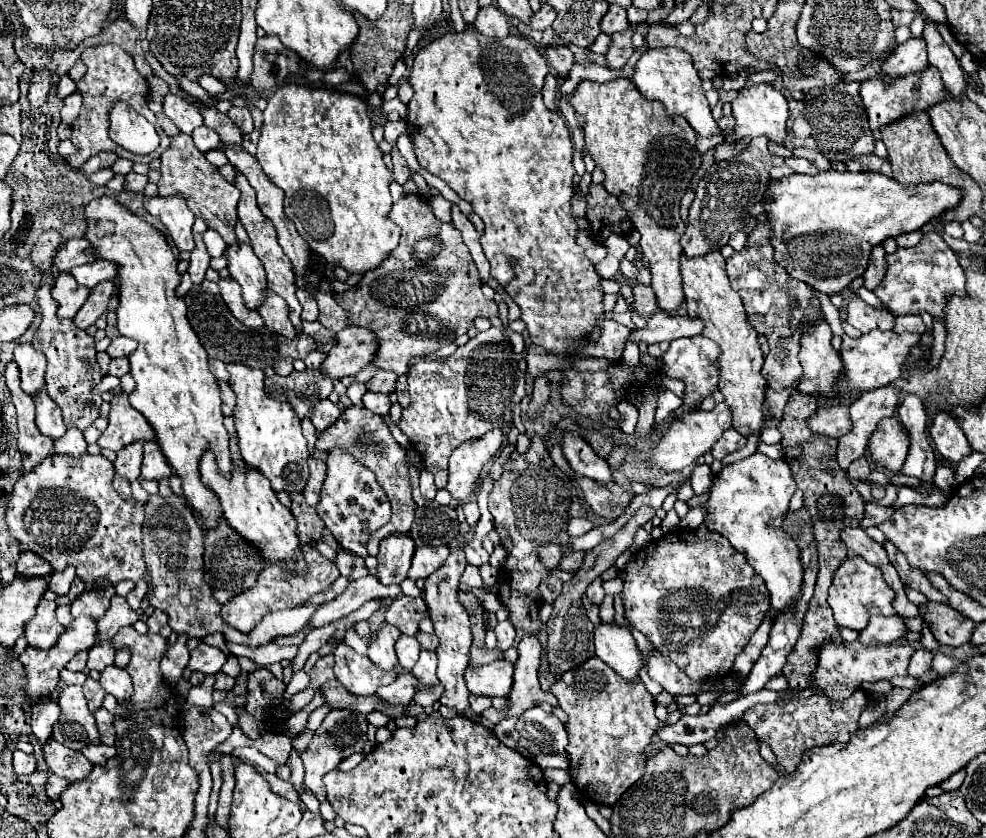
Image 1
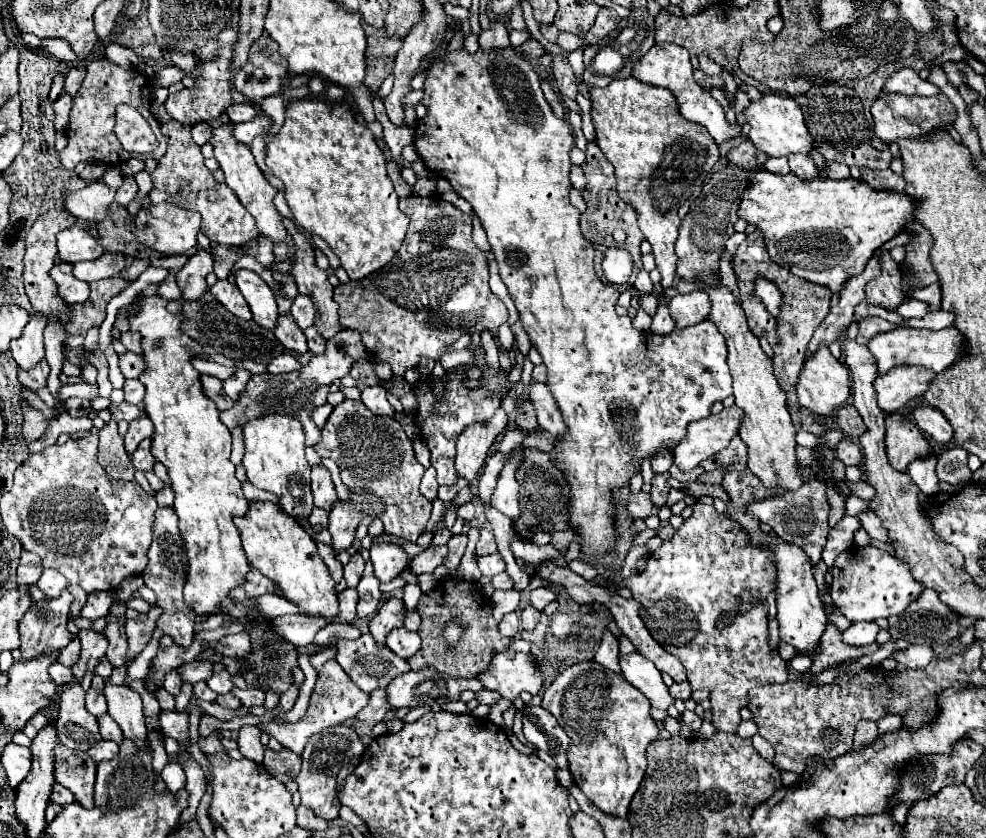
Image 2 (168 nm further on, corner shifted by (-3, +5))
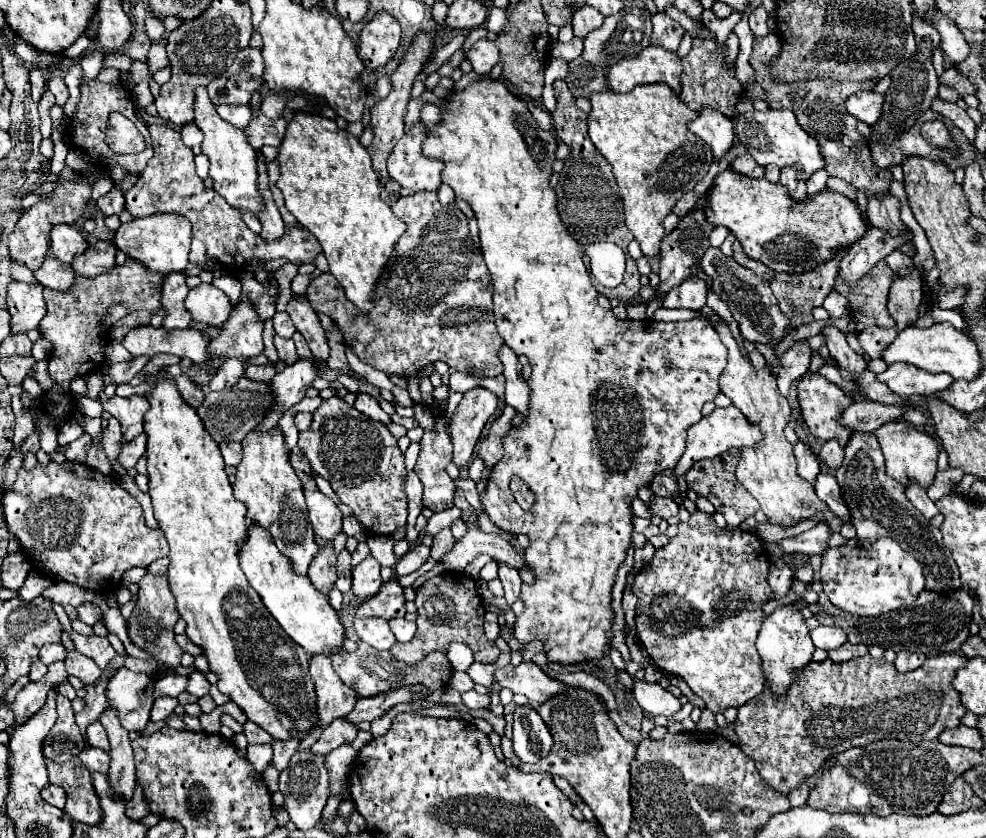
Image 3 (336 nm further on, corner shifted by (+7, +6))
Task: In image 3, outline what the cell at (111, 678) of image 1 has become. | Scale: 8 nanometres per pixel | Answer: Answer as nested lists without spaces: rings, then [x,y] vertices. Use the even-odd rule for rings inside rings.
[[[106,707],[100,715],[100,723],[104,725],[110,739],[110,781],[118,795],[132,797],[136,787],[136,765],[134,765],[134,749],[130,745],[128,731],[120,725],[118,711],[114,707]]]

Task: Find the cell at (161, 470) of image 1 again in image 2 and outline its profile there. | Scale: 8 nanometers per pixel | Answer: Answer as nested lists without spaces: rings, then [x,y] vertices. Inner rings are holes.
[[[142,440],[140,446],[138,446],[138,450],[130,456],[130,460],[132,460],[132,464],[134,464],[136,470],[142,470],[142,472],[152,470],[152,466],[154,466],[156,460],[154,460],[154,456],[150,452],[150,440]]]

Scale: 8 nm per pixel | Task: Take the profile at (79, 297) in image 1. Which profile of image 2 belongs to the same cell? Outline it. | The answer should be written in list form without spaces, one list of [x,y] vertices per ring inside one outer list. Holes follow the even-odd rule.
[[[58,262],[52,270],[50,276],[54,278],[58,286],[58,294],[68,302],[68,304],[80,304],[90,296],[90,288],[86,282],[74,278],[72,266],[68,262]]]

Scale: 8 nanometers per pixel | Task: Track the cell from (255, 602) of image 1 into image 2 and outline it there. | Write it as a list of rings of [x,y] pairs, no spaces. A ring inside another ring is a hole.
[[[252,568],[246,576],[244,586],[234,588],[230,596],[234,600],[244,600],[244,598],[256,598],[260,594],[272,594],[272,592],[274,592],[274,584],[264,574],[258,574],[258,570]]]

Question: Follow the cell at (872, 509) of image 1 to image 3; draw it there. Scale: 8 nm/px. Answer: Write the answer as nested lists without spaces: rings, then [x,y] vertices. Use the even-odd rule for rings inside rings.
[[[818,523],[814,529],[800,533],[790,539],[782,539],[778,545],[786,553],[806,553],[806,555],[822,555],[822,551],[828,549],[828,539],[832,535],[832,529],[828,523]]]

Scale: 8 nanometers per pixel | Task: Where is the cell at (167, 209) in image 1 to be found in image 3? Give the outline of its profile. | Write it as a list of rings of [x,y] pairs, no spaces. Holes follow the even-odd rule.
[[[156,213],[152,217],[140,217],[130,223],[122,223],[114,235],[114,243],[128,257],[142,261],[150,271],[158,271],[164,275],[172,271],[184,271],[188,265],[188,253],[192,243],[190,221],[176,213]]]

